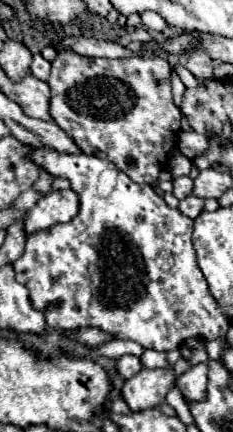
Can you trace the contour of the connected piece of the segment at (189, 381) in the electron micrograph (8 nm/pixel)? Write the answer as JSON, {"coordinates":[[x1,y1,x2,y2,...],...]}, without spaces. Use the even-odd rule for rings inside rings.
{"coordinates":[[207,363,195,365,191,371,179,375,179,389,183,397,189,399,205,399,205,383,207,383]]}

